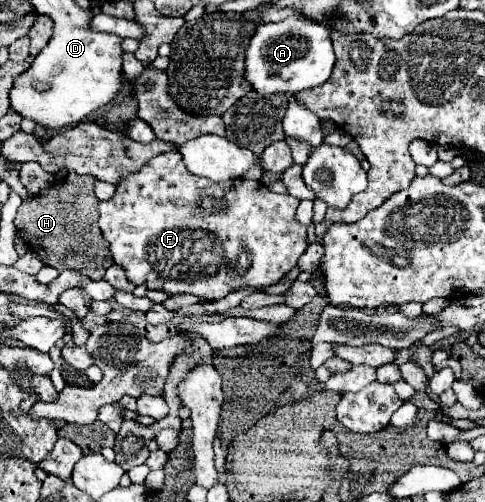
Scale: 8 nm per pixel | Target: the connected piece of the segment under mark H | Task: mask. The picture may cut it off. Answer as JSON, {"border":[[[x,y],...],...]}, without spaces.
{"border":[[[68,173],[66,181],[54,183],[48,193],[24,201],[16,213],[16,229],[26,233],[28,247],[42,259],[44,265],[56,269],[78,269],[90,279],[102,279],[112,265],[112,255],[98,227],[98,197],[94,195],[94,177]]]}

